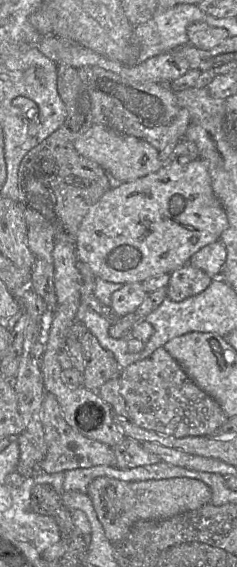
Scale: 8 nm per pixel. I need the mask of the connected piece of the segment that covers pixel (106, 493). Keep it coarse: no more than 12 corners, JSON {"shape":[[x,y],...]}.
{"shape":[[102,476],[87,495],[112,544],[139,520],[165,520],[210,503],[186,477]]}

